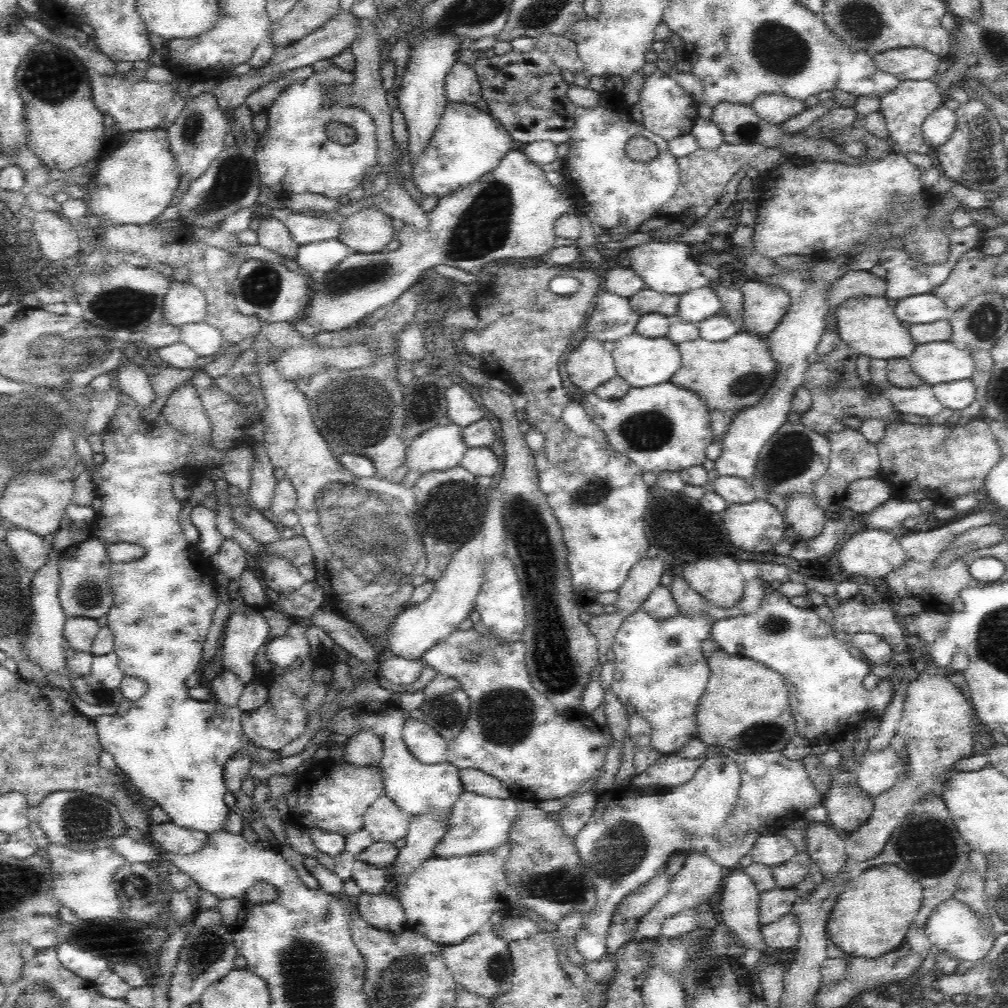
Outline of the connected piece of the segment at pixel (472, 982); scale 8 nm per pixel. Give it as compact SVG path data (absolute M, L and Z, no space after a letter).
M492 930L488 934L467 936L460 944L443 945L442 954L453 979L469 992L491 1000L503 992L508 992L511 987L513 964L508 943Z

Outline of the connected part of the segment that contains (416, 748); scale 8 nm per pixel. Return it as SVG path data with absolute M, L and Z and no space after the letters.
M409 717L404 722L403 741L421 763L436 764L446 760L448 741L424 720Z

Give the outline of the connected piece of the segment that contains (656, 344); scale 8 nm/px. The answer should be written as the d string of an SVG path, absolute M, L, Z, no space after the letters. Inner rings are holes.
M636 332L623 336L614 343L612 357L617 375L636 388L668 382L681 366L681 355L676 343L672 343L668 337L646 338Z

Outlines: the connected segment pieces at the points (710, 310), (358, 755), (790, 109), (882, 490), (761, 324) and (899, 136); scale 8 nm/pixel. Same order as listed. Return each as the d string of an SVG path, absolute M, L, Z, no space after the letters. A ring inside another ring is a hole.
M698 287L680 295L675 318L696 326L709 316L714 316L722 308L722 303L712 287Z
M372 731L351 736L344 744L344 759L354 766L379 766L382 756L382 739Z
M780 94L758 96L758 99L749 106L760 119L778 126L806 109L802 100L789 99Z
M880 476L860 478L848 486L840 504L858 514L864 514L872 512L891 497L889 484Z
M746 281L739 288L743 298L743 326L752 334L764 334L765 338L775 328L788 308L790 295L774 284L762 281Z
M932 79L904 80L892 92L880 98L879 112L885 119L886 127L890 131L890 138L897 143L900 152L904 154L910 152L926 154L929 147L924 144L922 124L928 116L932 115L932 112L941 106L940 90Z

